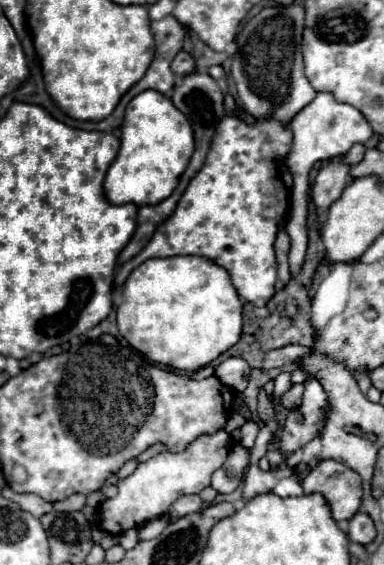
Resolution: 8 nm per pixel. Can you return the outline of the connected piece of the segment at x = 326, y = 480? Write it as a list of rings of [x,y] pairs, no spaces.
[[[320,461],[302,481],[304,493],[322,493],[332,507],[336,521],[352,519],[360,511],[362,481],[360,475],[338,461]]]

